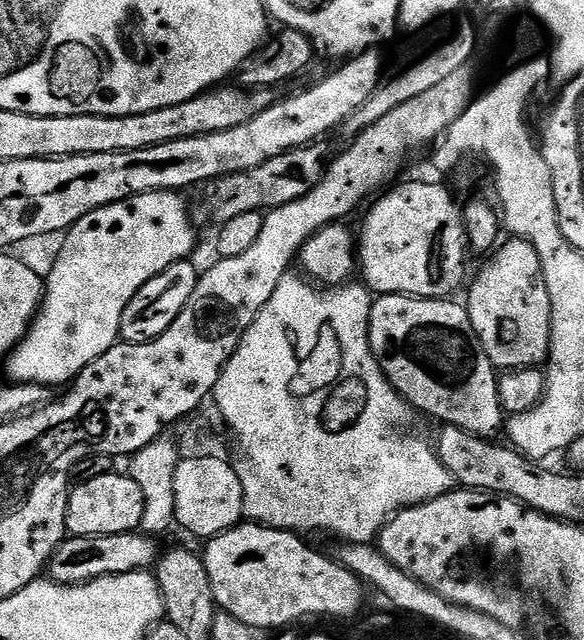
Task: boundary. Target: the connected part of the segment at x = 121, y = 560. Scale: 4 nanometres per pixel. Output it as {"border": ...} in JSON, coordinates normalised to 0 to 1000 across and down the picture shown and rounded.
{"border":[[[214,830],[204,836],[135,836],[115,839],[86,872],[82,898],[94,911],[132,914],[152,911],[180,898],[211,898],[221,892],[262,888],[274,866],[272,844],[265,838]]]}

